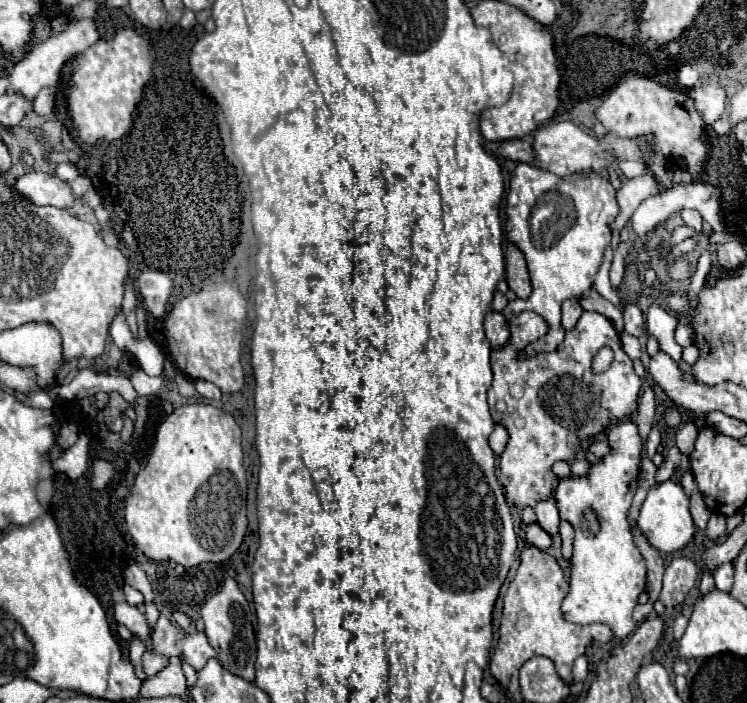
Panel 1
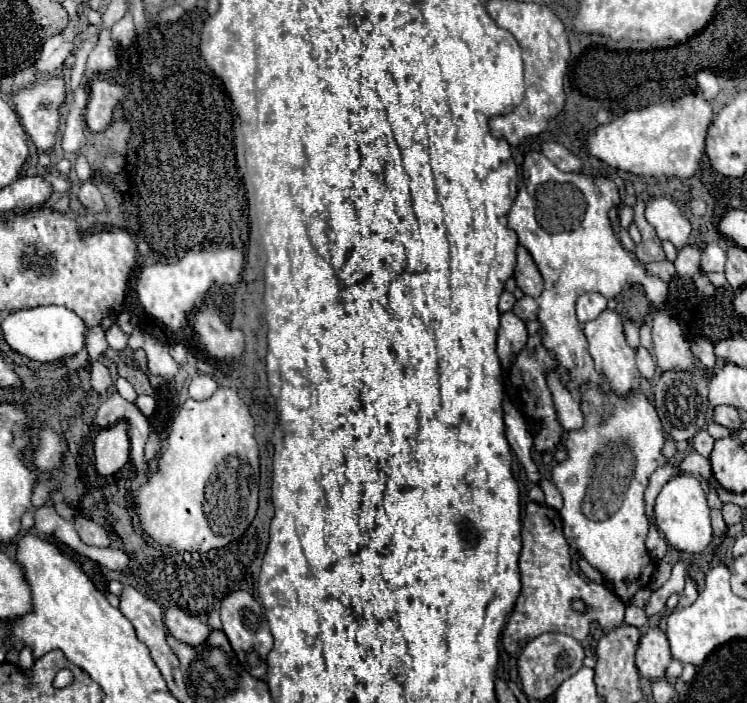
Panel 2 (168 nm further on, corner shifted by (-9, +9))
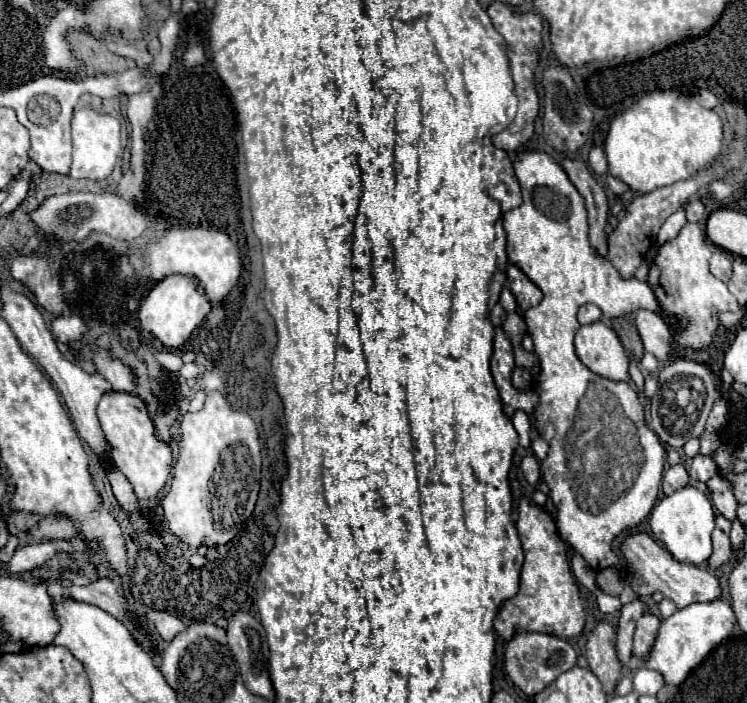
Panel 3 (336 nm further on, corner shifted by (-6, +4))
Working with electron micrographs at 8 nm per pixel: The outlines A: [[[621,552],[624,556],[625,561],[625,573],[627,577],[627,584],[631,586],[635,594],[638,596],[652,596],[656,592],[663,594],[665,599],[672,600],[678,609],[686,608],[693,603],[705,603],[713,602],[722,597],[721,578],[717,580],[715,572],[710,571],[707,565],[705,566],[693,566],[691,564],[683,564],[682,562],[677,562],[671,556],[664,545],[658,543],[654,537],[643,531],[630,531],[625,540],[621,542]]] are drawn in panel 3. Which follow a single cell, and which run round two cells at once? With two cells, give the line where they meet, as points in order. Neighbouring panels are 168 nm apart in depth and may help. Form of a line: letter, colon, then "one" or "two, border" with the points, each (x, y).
A: one

